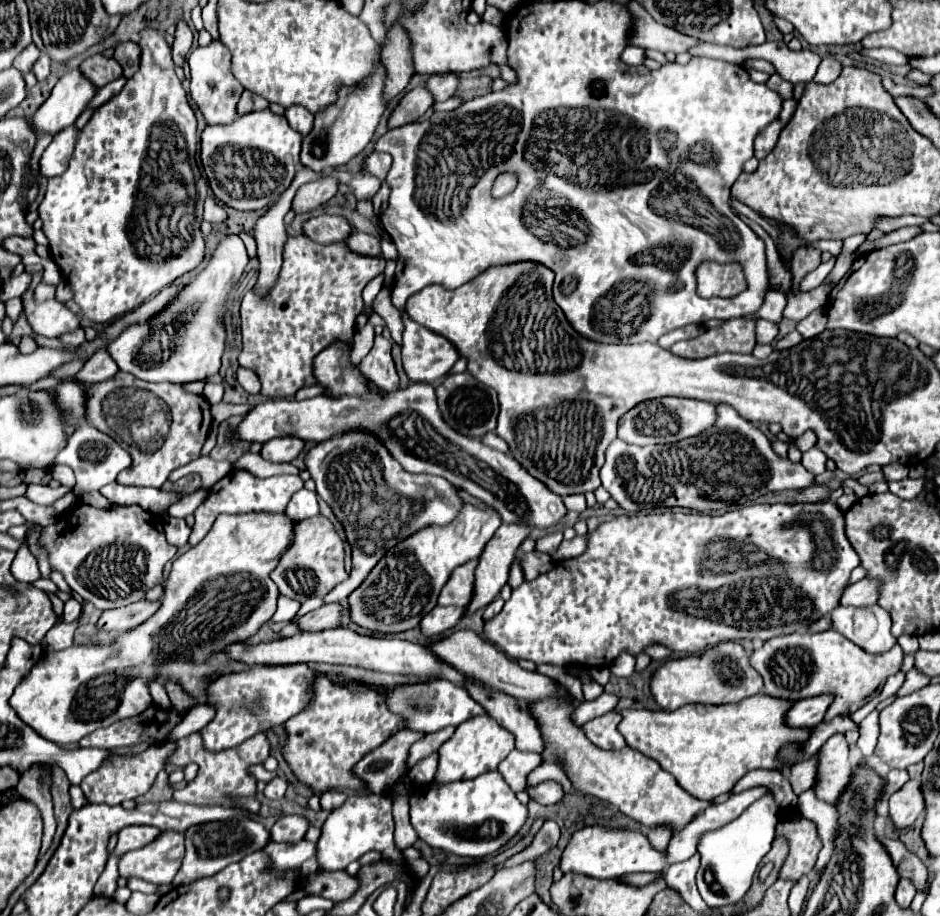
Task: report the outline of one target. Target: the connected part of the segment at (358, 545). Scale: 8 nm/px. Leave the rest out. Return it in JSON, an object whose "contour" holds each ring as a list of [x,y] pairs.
{"contour":[[[364,428],[334,434],[324,442],[316,442],[306,452],[304,462],[316,482],[316,494],[342,522],[346,540],[352,546],[350,576],[324,596],[326,602],[346,600],[390,548],[426,526],[450,524],[466,506],[458,486],[440,476],[412,474],[404,470],[382,440]]]}

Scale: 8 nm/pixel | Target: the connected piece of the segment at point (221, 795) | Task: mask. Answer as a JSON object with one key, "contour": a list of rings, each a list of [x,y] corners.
{"contour":[[[192,734],[188,738],[178,740],[178,750],[172,754],[172,764],[185,767],[190,763],[200,766],[198,778],[194,778],[184,790],[174,792],[174,800],[196,804],[196,806],[224,806],[224,808],[236,808],[236,798],[248,798],[256,794],[256,780],[248,774],[250,762],[264,762],[270,752],[270,742],[266,734],[256,734],[254,738],[248,738],[242,742],[242,746],[234,750],[222,750],[222,752],[208,752],[202,748],[202,738],[198,734]]]}

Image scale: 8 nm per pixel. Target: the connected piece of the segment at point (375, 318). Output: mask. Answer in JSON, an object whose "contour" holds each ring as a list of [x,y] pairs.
{"contour":[[[372,313],[372,316],[368,318],[366,326],[356,330],[354,334],[354,340],[352,340],[352,362],[354,364],[360,364],[360,360],[370,352],[372,348],[372,342],[374,342],[374,326],[385,324],[382,318],[376,314]]]}

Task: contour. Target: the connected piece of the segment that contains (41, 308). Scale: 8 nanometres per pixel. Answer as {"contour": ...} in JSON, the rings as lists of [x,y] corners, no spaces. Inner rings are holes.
{"contour":[[[26,290],[22,294],[22,304],[28,324],[34,328],[34,332],[42,336],[58,338],[64,332],[74,332],[80,328],[80,320],[58,300],[34,302],[32,290]]]}

